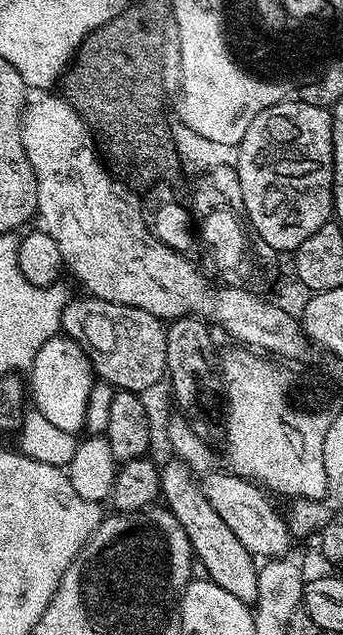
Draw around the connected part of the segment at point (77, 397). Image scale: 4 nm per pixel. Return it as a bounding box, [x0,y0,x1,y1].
[28,334,95,435]

